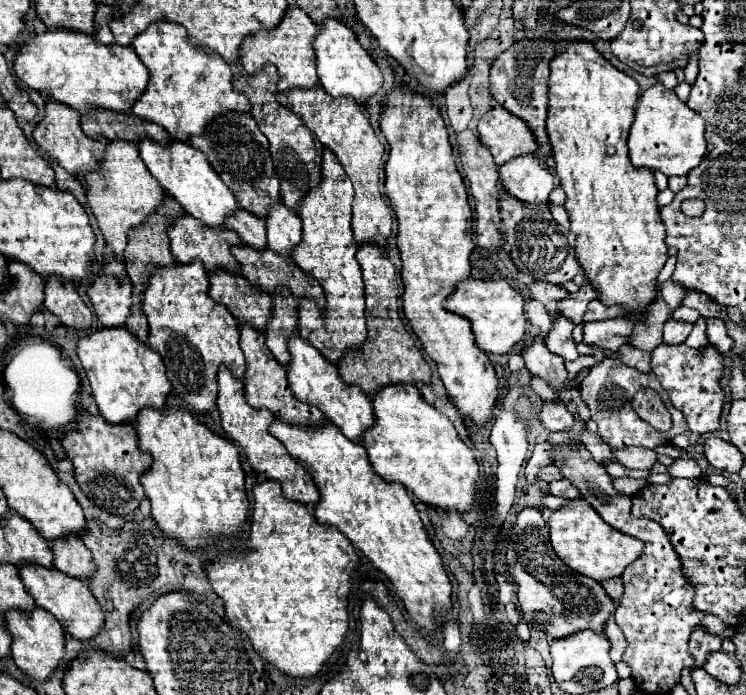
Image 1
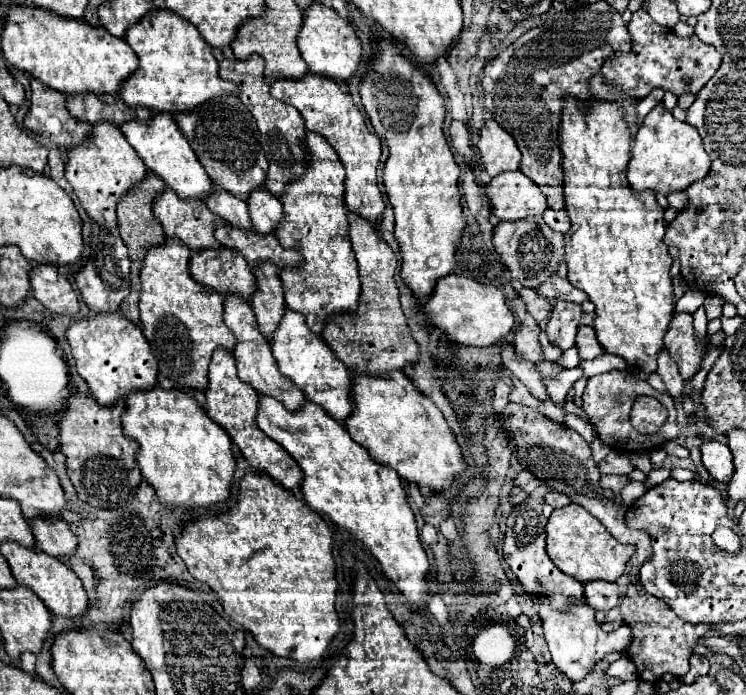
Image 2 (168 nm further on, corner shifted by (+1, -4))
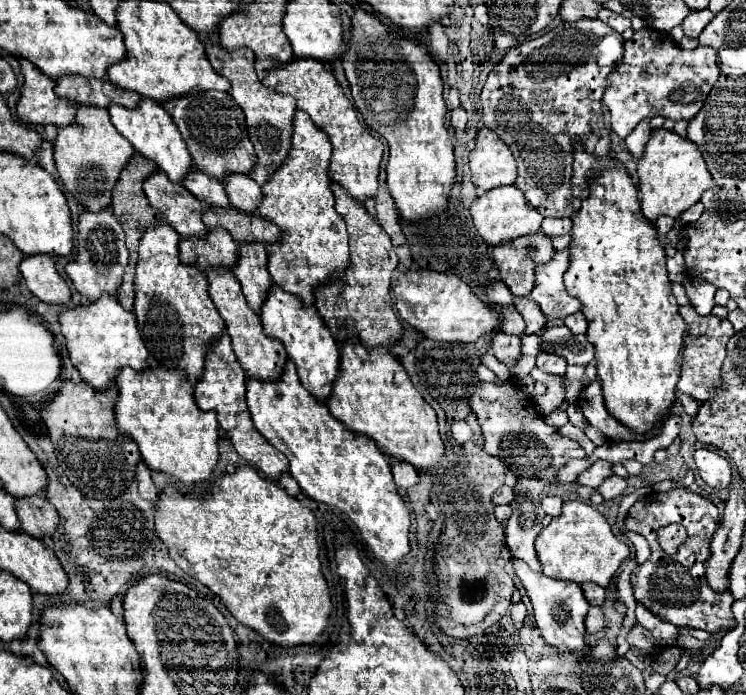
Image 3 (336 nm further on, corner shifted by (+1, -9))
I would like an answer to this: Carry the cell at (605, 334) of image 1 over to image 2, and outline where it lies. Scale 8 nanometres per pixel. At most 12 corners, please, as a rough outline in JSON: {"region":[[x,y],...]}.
{"region":[[579,326],[575,346],[581,360],[603,354],[595,330]]}

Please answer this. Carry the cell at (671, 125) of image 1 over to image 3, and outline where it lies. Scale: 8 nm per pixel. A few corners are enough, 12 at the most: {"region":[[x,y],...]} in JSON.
{"region":[[651,131],[637,161],[641,211],[679,217],[715,185],[687,137]]}

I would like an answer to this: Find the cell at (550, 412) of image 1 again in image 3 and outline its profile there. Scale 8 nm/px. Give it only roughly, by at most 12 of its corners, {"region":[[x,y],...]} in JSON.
{"region":[[497,333],[491,351],[511,371],[521,357],[521,339]]}

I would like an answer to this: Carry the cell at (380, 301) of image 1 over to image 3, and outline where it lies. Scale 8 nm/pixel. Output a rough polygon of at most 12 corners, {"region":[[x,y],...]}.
{"region":[[333,183],[351,263],[315,291],[335,341],[391,349],[403,325],[391,299],[389,235]]}

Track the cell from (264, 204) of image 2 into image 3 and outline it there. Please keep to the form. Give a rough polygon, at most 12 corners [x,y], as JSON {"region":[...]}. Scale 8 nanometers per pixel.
{"region":[[229,175],[231,205],[257,215],[261,187],[245,175]]}

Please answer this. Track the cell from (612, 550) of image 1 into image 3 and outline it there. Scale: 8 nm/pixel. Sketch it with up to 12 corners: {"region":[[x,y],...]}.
{"region":[[583,501],[537,535],[547,577],[609,587],[631,549]]}

